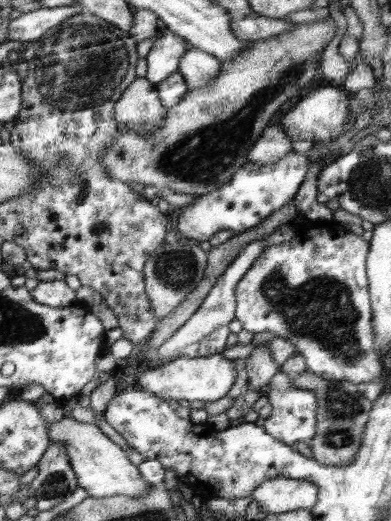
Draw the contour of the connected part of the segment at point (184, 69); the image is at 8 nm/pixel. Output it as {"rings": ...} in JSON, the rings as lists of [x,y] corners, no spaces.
{"rings":[[[193,46],[180,57],[179,72],[184,76],[189,89],[208,85],[218,77],[220,70],[220,60]]]}

